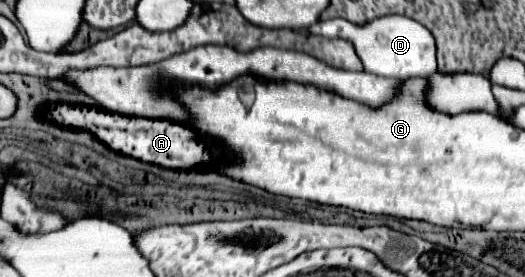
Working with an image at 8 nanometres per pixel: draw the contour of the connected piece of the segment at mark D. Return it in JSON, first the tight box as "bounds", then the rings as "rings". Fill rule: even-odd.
{"bounds":[308,16,436,80],"rings":[[[382,16],[368,24],[352,24],[344,18],[332,18],[324,22],[316,22],[308,29],[310,34],[320,34],[324,38],[344,38],[346,42],[352,42],[358,58],[364,64],[364,70],[376,76],[386,78],[398,78],[408,80],[416,76],[430,76],[436,72],[436,44],[432,34],[416,20],[406,16]]]}

